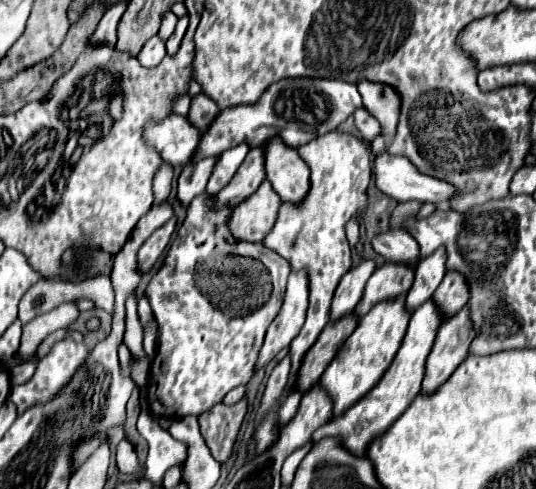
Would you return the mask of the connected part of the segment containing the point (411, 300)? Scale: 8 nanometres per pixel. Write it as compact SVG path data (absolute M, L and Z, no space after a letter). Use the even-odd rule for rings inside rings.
M438 249L430 257L422 259L422 263L418 263L414 285L406 295L406 309L416 311L422 303L432 299L444 275L446 275L446 253L444 249Z

